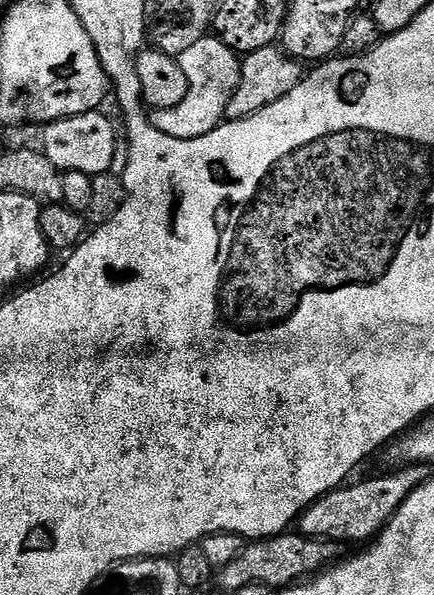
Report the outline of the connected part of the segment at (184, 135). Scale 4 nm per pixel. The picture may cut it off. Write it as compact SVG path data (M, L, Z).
M208 34L205 38L201 38L201 42L189 46L189 50L185 50L185 54L181 54L177 59L181 70L185 70L189 90L185 98L177 102L177 106L152 111L151 124L173 138L182 140L201 138L224 123L229 98L233 90L237 90L237 82L241 82L243 69L241 56L229 46L225 46L225 42L221 42L218 36Z

